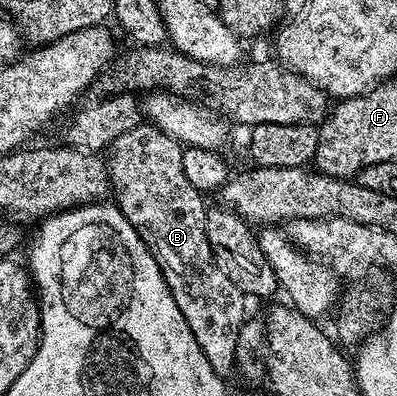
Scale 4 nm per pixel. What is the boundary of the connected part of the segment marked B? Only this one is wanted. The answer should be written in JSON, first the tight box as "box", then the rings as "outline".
{"box":[110,123,248,378],"outline":[[[139,123],[138,127],[120,134],[120,138],[116,138],[116,142],[110,145],[110,180],[115,195],[118,194],[118,209],[122,211],[124,218],[128,218],[128,222],[132,222],[136,234],[140,234],[142,241],[150,247],[150,253],[162,265],[162,279],[170,287],[176,306],[180,306],[180,314],[184,314],[184,322],[188,322],[196,342],[200,342],[204,358],[208,358],[214,373],[223,378],[230,378],[236,372],[236,340],[240,338],[240,326],[248,318],[248,300],[214,260],[212,246],[208,246],[208,234],[204,234],[204,218],[208,204],[207,201],[202,201],[205,200],[203,193],[199,192],[196,186],[192,186],[192,182],[188,182],[188,177],[184,175],[182,150],[183,145],[154,127],[153,123]]]}

